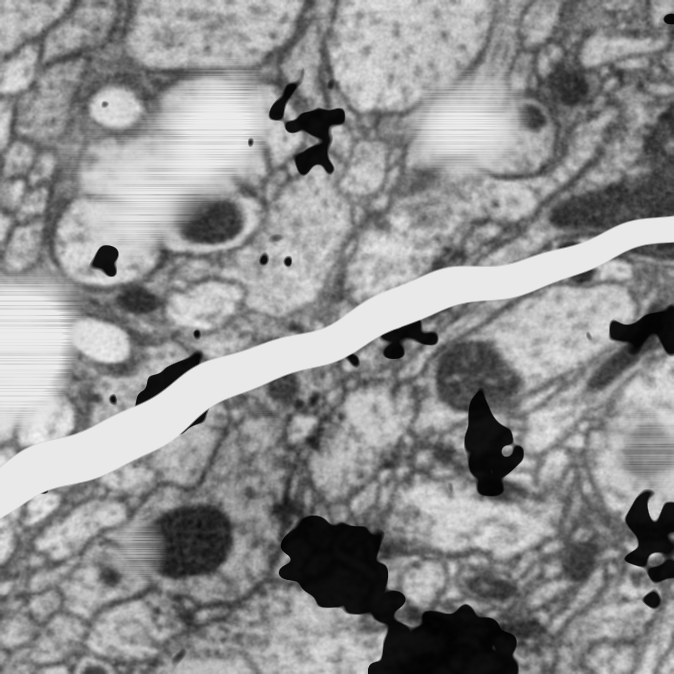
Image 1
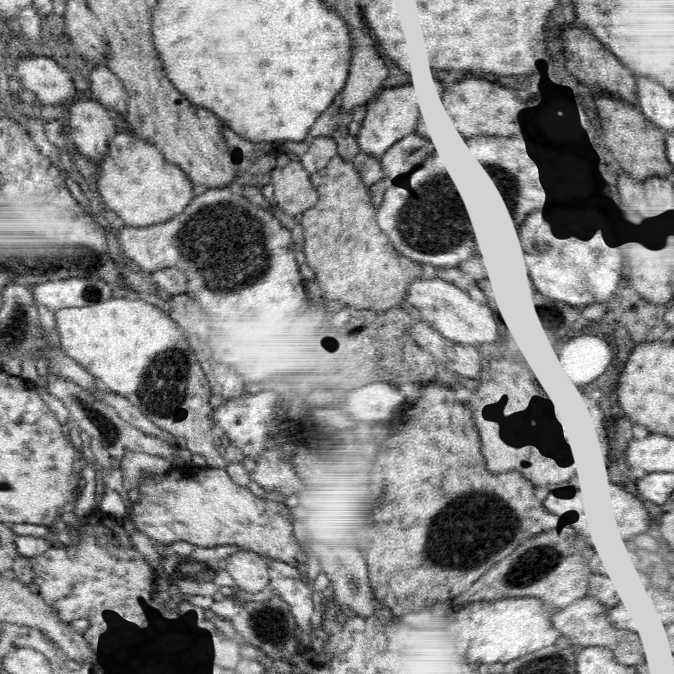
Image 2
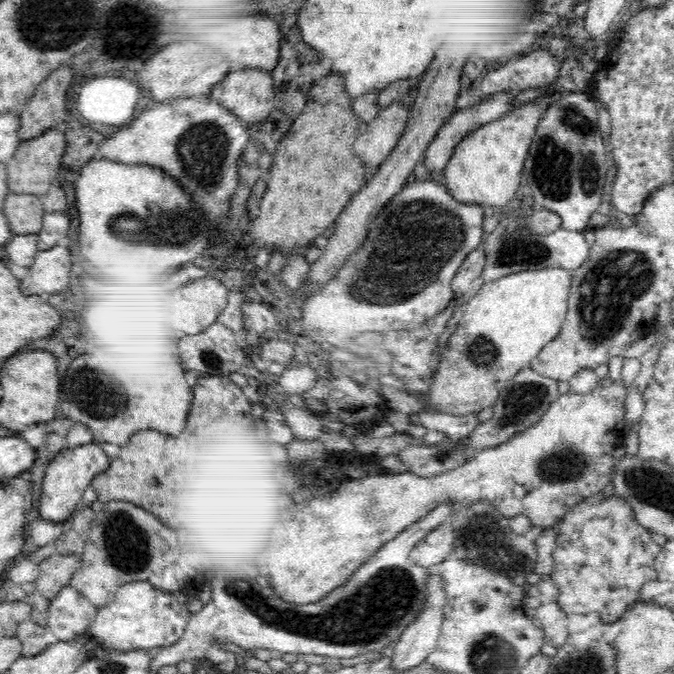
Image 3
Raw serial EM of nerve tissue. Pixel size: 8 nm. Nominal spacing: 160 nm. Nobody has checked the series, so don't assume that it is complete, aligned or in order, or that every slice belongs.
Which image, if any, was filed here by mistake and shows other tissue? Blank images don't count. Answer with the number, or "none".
none

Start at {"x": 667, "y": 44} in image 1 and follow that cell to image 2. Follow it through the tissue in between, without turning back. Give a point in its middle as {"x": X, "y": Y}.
{"x": 52, "y": 84}

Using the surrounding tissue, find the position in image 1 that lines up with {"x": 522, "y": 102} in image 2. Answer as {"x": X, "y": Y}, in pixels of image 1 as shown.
{"x": 150, "y": 82}

